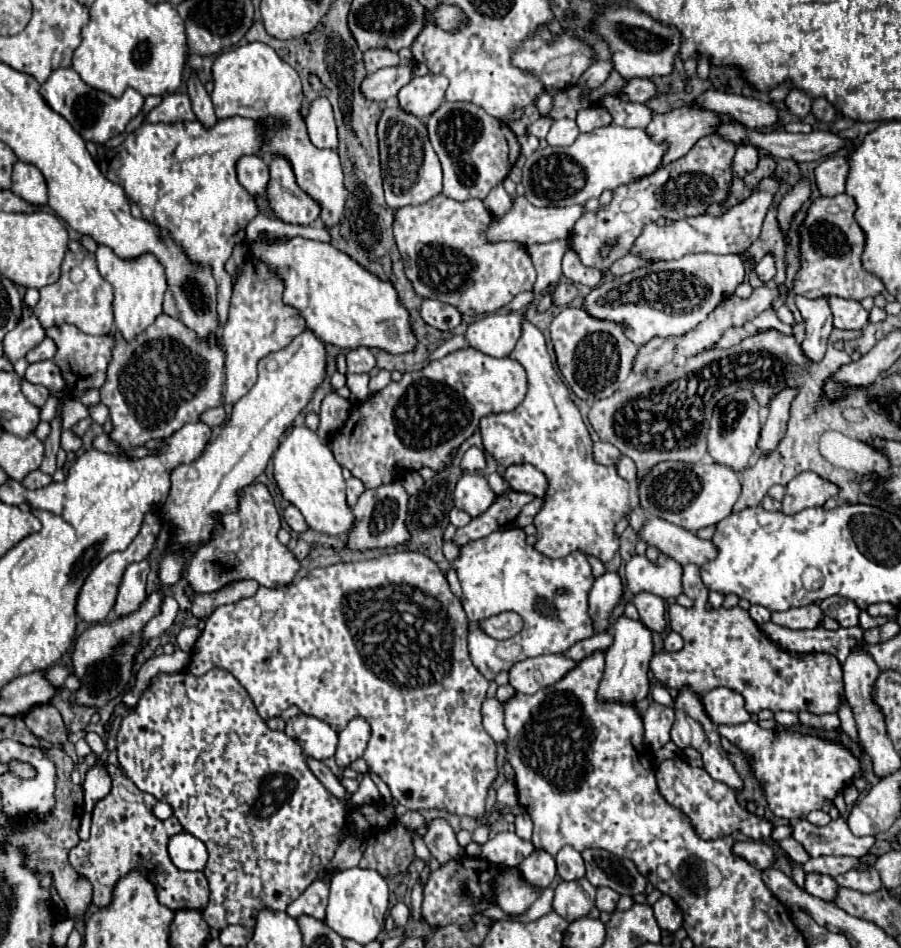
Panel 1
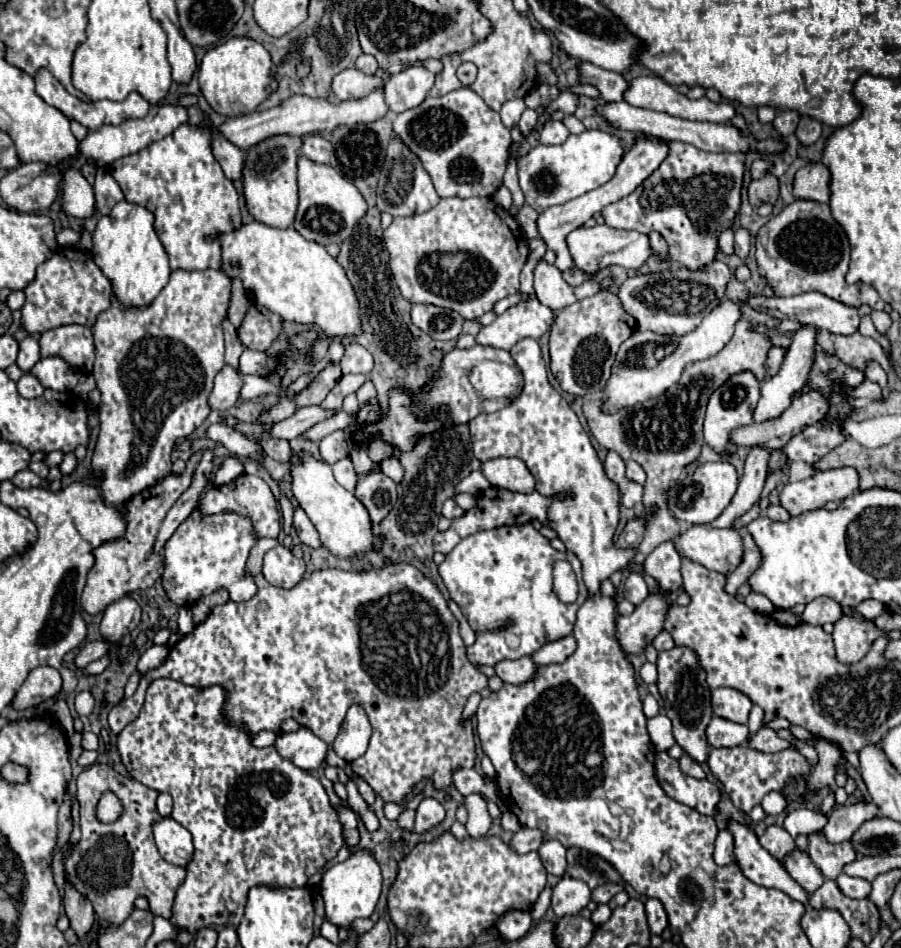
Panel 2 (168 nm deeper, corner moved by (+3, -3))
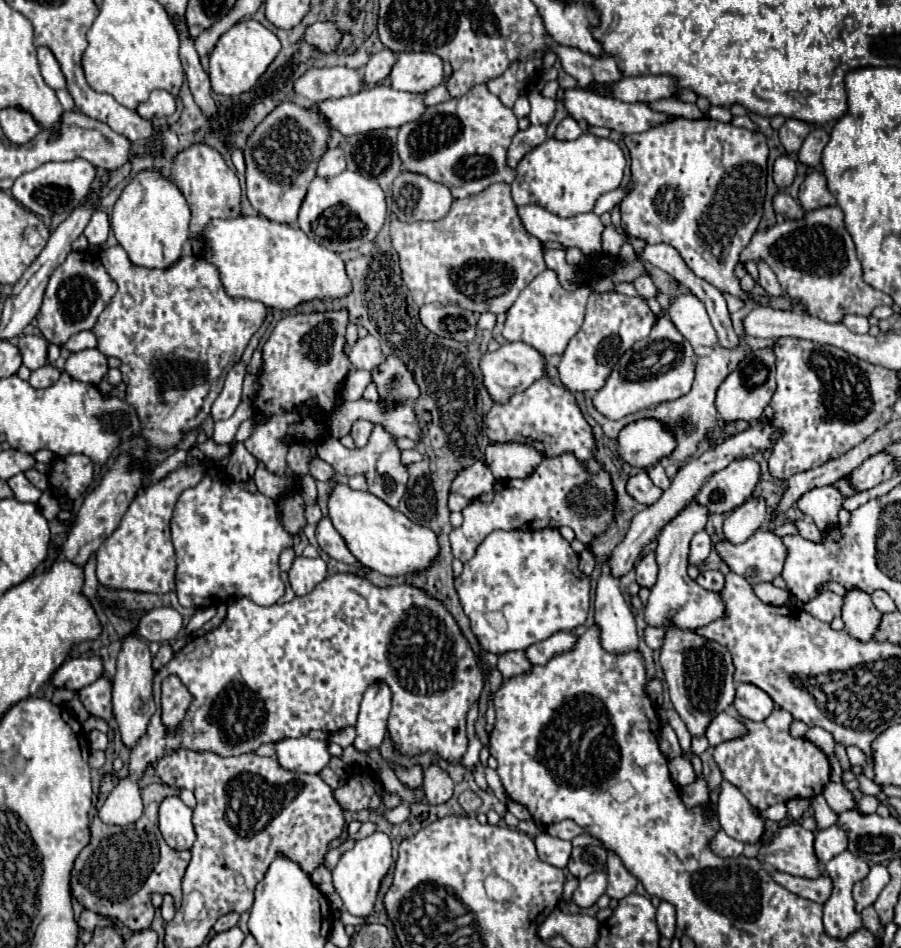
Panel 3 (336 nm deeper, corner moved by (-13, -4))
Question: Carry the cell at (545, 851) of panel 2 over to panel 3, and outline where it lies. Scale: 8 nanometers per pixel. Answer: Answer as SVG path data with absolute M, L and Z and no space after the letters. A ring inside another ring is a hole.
M540 834L534 838L536 850L540 854L540 860L556 866L556 868L566 868L570 854L572 854L572 844L568 840L560 840L548 834Z

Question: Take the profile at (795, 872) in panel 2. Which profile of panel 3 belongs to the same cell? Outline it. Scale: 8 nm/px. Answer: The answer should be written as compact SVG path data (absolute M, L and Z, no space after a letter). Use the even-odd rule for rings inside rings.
M796 822L780 828L770 842L762 844L758 850L758 860L792 876L822 876L822 866L814 852L814 834Z

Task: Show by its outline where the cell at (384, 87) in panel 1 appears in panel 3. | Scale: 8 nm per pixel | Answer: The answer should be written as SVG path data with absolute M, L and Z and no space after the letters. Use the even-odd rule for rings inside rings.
M314 68L308 70L296 84L296 96L310 102L328 98L342 98L356 94L364 88L364 76L352 68Z

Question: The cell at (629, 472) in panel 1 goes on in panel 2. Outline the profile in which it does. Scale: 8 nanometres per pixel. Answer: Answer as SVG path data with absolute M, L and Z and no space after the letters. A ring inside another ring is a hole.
M628 461L628 463L626 463L626 475L628 475L632 481L640 483L640 485L644 485L644 481L646 481L646 473L644 473L644 469L642 469L636 461Z

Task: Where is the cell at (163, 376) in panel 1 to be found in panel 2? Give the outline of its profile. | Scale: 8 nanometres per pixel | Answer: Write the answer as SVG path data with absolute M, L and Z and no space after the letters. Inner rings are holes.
M216 269L170 273L168 285L148 307L126 309L114 295L110 307L102 311L92 325L94 333L94 379L102 393L100 409L100 435L92 455L92 473L100 477L98 489L102 501L110 507L126 503L132 495L152 487L172 471L172 447L176 439L188 437L200 427L208 413L208 395L212 393L214 375L224 367L224 333L222 321L230 305L230 279Z

